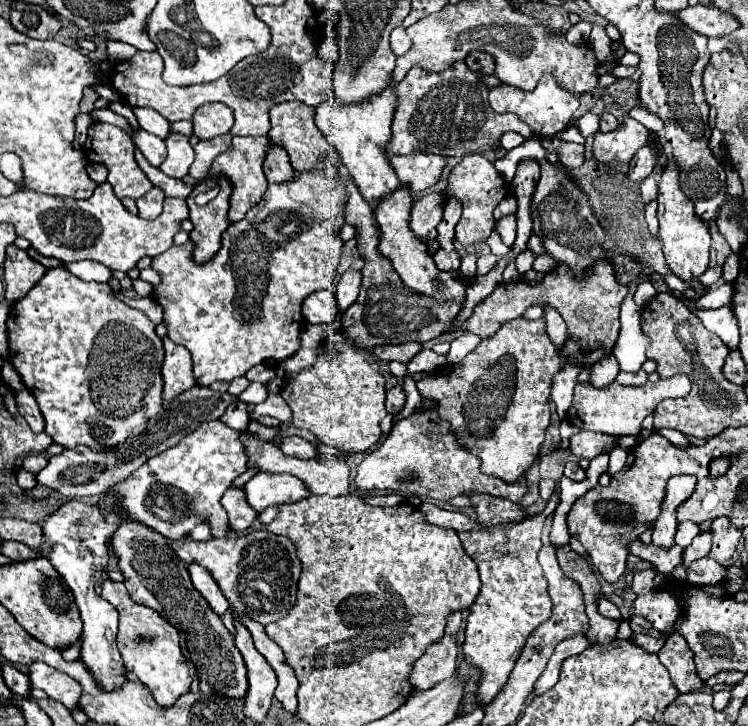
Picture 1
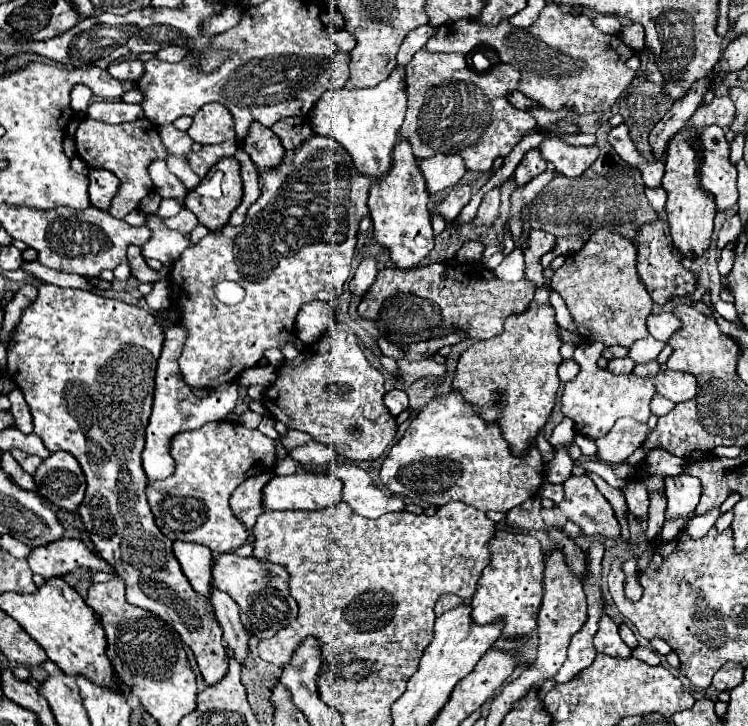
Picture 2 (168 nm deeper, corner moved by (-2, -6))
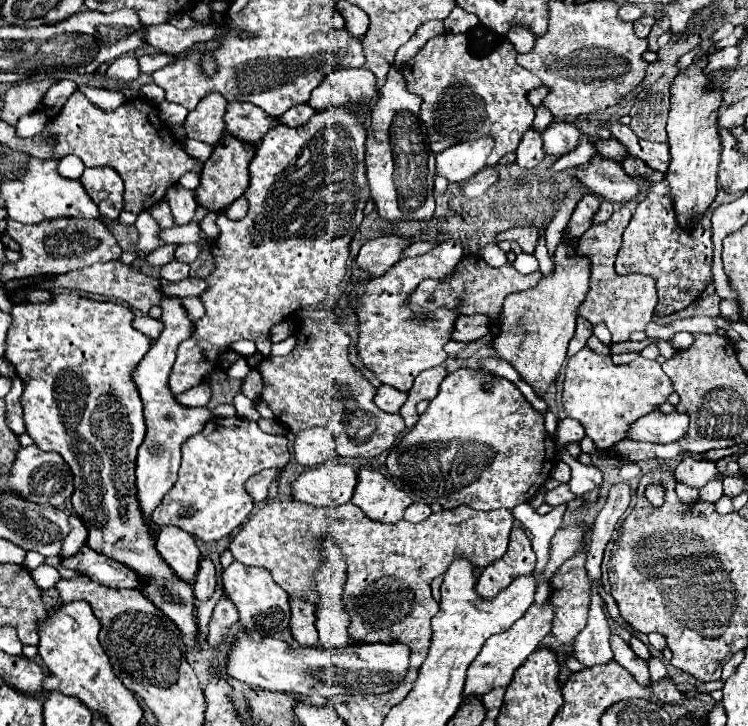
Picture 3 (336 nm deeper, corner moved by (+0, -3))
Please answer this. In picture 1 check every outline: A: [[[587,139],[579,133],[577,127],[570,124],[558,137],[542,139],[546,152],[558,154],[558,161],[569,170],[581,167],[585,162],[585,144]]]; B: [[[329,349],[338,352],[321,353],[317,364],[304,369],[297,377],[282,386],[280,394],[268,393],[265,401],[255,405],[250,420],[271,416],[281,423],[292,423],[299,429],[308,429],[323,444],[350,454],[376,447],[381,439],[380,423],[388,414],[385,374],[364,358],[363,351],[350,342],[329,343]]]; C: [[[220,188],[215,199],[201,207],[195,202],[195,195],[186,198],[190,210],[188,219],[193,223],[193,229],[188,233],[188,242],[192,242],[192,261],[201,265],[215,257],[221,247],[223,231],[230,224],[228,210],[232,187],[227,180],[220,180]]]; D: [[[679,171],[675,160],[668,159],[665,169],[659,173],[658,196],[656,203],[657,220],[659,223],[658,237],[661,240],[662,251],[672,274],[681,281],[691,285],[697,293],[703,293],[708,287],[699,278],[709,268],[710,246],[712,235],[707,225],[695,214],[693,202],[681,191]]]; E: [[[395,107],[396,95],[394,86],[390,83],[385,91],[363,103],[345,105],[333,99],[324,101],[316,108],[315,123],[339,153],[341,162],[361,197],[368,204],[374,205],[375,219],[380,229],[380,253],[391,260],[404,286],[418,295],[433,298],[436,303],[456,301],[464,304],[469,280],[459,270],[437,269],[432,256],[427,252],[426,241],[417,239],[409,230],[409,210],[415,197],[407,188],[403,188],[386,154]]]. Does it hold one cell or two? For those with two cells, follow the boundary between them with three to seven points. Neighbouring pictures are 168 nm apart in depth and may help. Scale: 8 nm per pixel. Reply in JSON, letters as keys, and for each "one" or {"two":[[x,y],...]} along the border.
{"A":{"two":[[557,137],[567,142],[571,141],[584,145]]},"B":{"two":[[281,394],[292,413],[292,422]]},"C":"one","D":"one","E":{"two":[[401,185],[398,189],[378,200],[374,205]]}}

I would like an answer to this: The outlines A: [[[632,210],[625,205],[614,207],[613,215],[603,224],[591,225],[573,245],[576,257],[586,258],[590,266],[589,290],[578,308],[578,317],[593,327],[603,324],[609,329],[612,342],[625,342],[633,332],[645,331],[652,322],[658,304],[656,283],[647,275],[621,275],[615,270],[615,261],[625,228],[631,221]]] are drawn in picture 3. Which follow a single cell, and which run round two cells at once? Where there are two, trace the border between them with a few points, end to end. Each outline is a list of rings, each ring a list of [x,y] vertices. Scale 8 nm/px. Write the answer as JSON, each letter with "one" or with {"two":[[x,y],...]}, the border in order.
{"A":"one"}

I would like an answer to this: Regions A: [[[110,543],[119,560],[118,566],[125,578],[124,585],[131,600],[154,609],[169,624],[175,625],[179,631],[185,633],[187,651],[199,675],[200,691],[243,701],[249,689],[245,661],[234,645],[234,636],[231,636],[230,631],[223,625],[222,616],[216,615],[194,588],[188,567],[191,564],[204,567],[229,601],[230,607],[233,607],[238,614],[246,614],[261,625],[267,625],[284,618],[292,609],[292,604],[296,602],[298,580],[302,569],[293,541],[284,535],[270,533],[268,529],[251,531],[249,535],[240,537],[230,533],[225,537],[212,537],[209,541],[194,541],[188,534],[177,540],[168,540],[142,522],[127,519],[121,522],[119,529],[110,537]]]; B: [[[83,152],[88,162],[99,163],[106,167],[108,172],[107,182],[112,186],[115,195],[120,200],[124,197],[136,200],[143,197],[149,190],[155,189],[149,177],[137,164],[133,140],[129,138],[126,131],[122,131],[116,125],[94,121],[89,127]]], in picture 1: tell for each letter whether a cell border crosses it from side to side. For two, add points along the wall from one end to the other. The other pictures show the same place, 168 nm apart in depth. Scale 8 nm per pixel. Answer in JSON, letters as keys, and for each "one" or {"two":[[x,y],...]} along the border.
{"A":{"two":[[168,540],[168,546],[187,567]]},"B":"one"}

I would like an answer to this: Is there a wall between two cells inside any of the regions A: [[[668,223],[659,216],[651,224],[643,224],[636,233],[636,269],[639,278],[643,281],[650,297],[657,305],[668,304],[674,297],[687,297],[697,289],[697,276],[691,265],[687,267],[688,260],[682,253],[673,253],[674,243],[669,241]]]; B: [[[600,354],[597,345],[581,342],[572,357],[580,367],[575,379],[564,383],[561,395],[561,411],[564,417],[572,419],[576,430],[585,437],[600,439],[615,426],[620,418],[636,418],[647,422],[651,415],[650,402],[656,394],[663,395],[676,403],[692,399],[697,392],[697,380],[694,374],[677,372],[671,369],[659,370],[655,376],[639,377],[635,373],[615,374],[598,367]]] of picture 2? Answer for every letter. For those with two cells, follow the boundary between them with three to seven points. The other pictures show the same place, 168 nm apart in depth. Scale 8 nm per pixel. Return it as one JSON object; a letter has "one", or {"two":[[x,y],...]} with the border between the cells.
{"A":"one","B":"one"}

